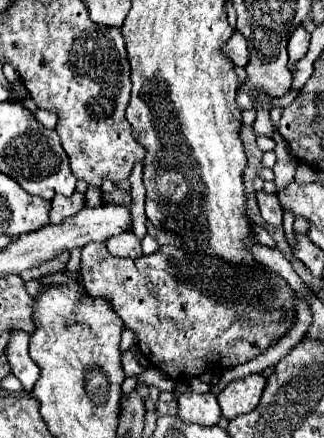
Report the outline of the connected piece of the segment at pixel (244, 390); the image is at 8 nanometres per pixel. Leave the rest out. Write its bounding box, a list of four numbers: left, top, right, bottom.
[217,374,265,420]

